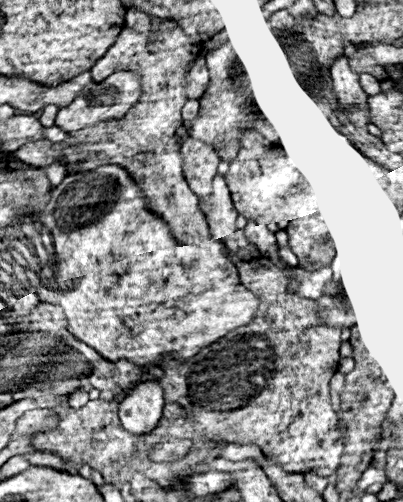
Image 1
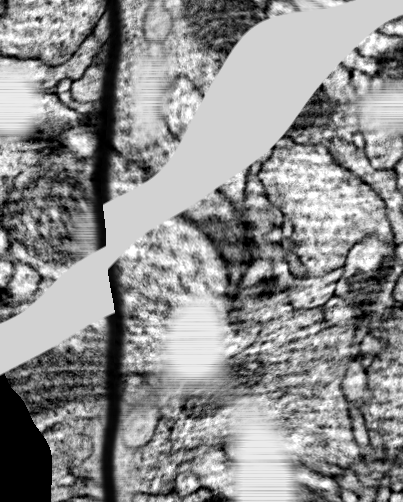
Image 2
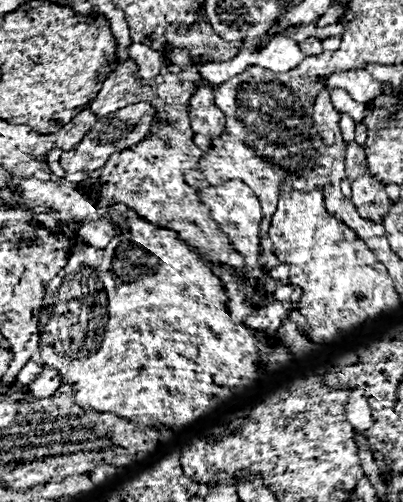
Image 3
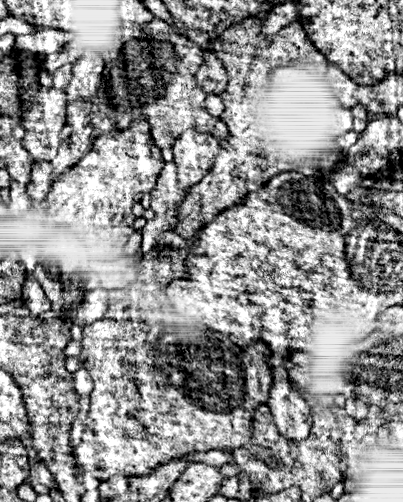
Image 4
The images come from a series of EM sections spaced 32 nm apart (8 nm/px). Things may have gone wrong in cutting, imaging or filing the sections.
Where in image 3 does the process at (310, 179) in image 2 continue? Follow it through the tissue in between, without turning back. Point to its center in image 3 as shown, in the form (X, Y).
(335, 271)

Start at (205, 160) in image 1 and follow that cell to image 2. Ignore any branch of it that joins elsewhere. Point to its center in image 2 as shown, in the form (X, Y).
(185, 110)

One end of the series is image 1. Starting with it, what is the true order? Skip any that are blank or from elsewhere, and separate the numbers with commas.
1, 4, 2, 3

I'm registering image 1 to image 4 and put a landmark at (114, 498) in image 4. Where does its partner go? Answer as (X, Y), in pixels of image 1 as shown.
(312, 495)

